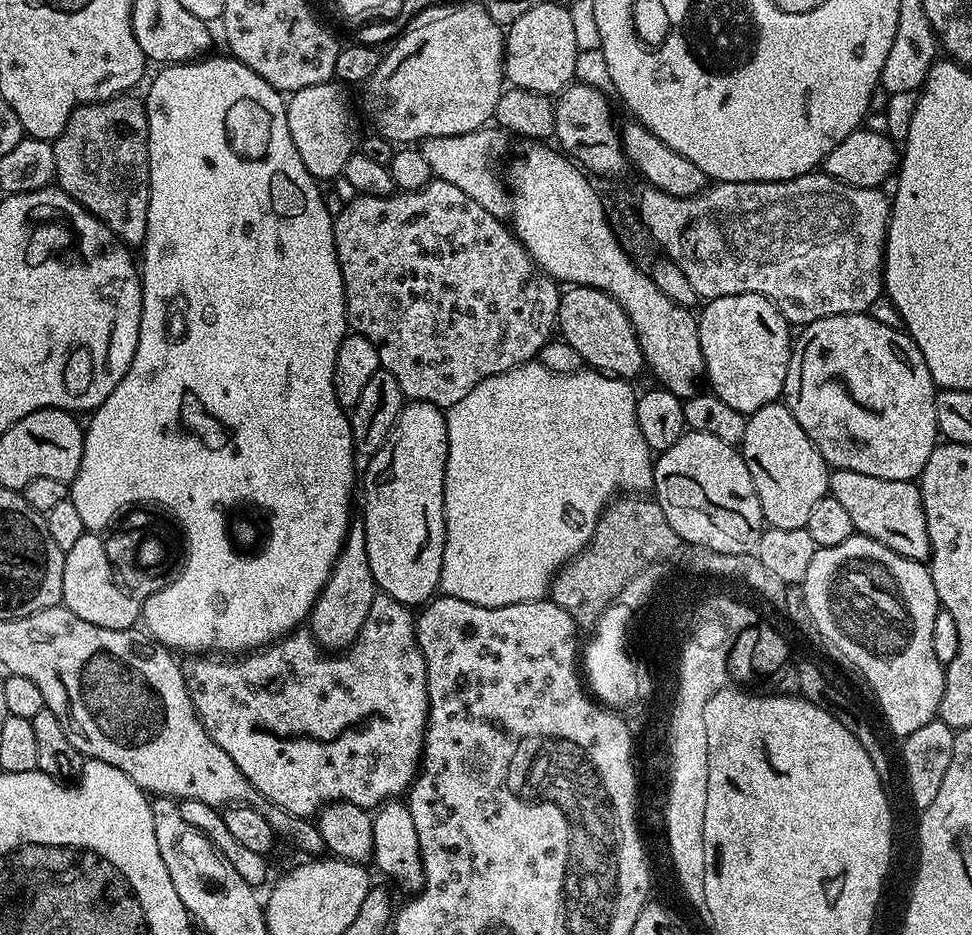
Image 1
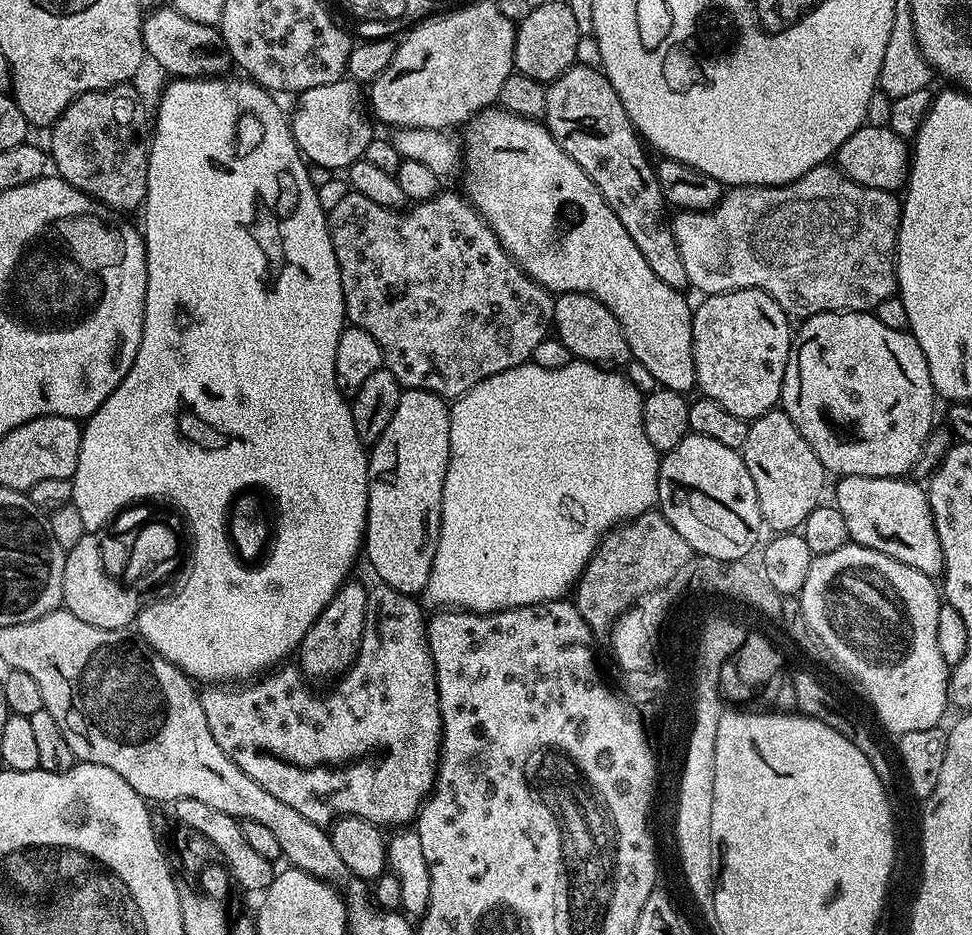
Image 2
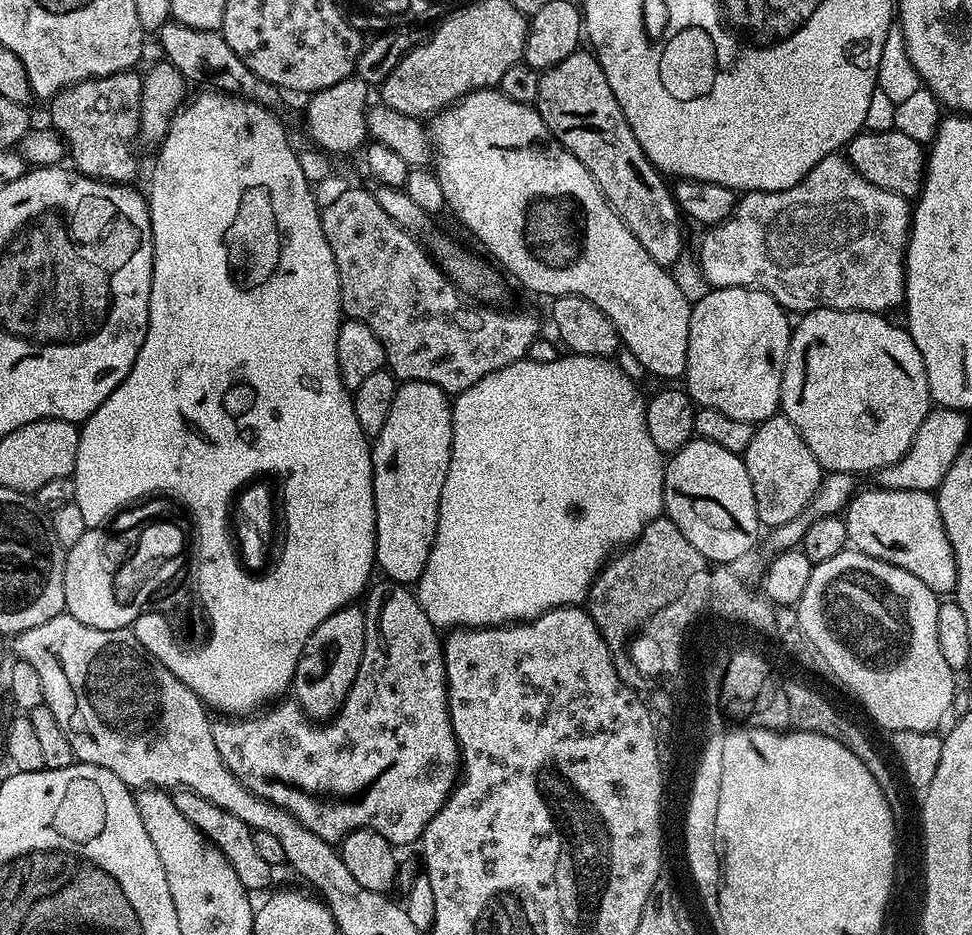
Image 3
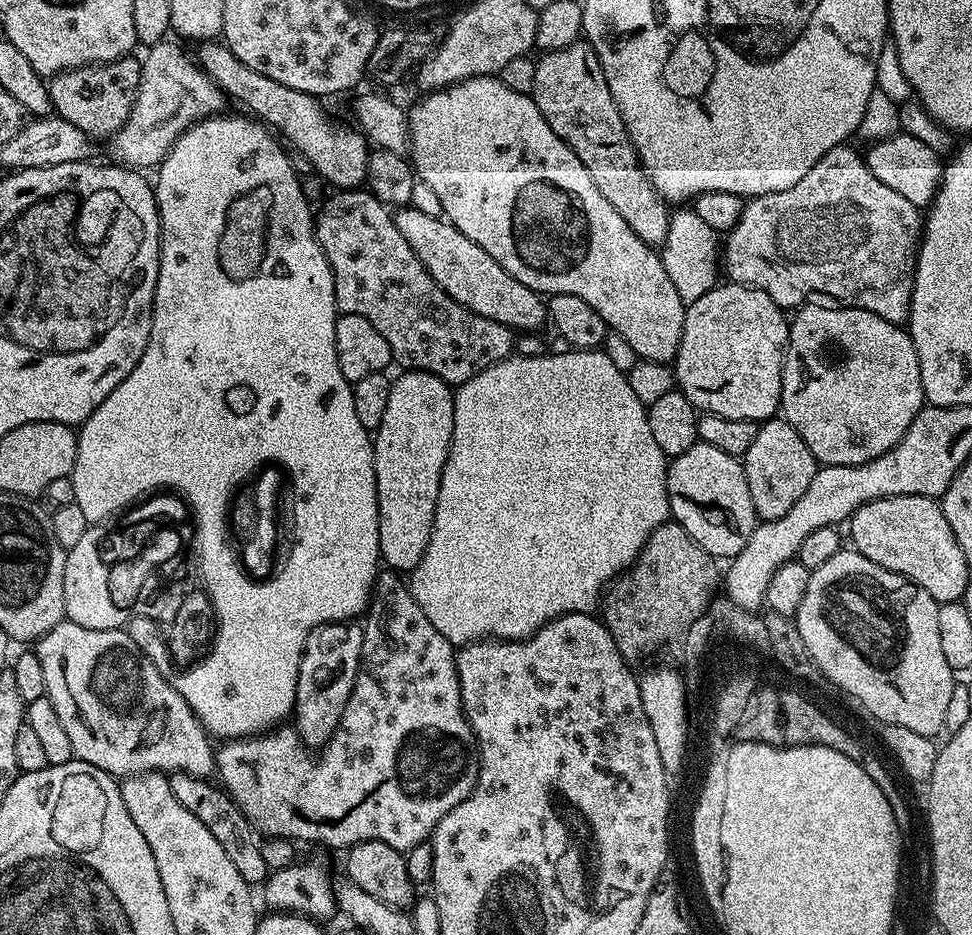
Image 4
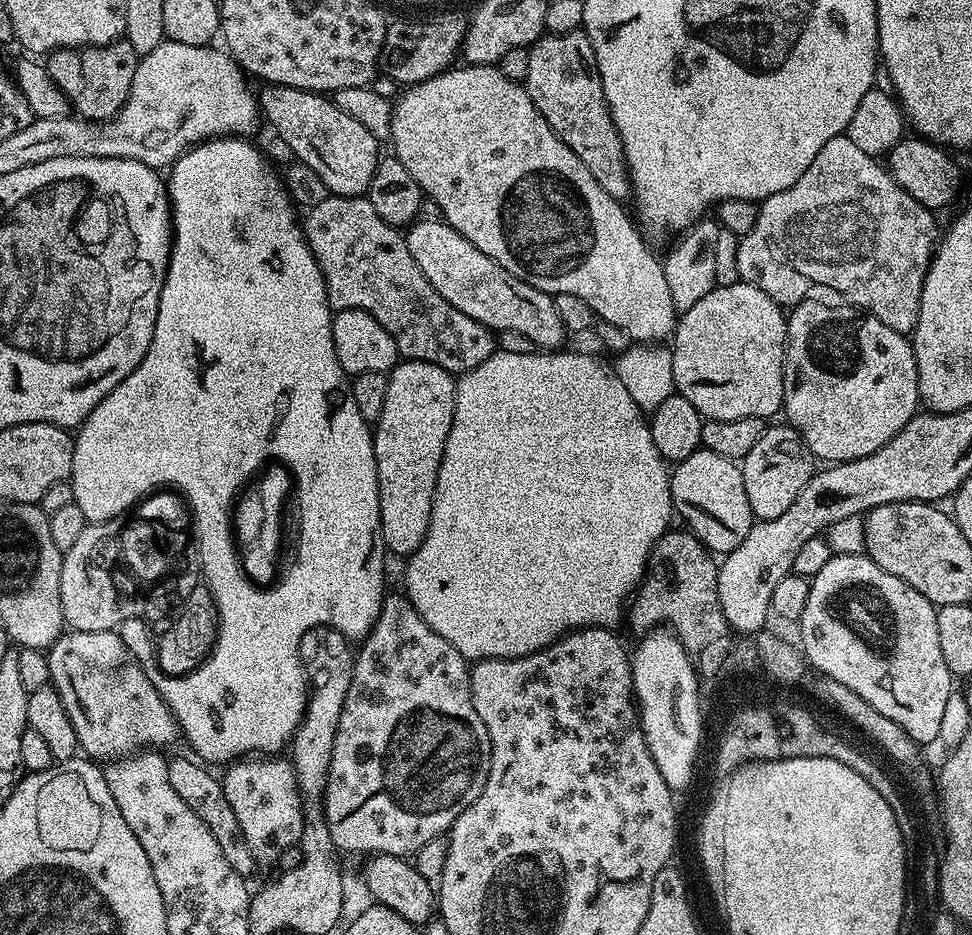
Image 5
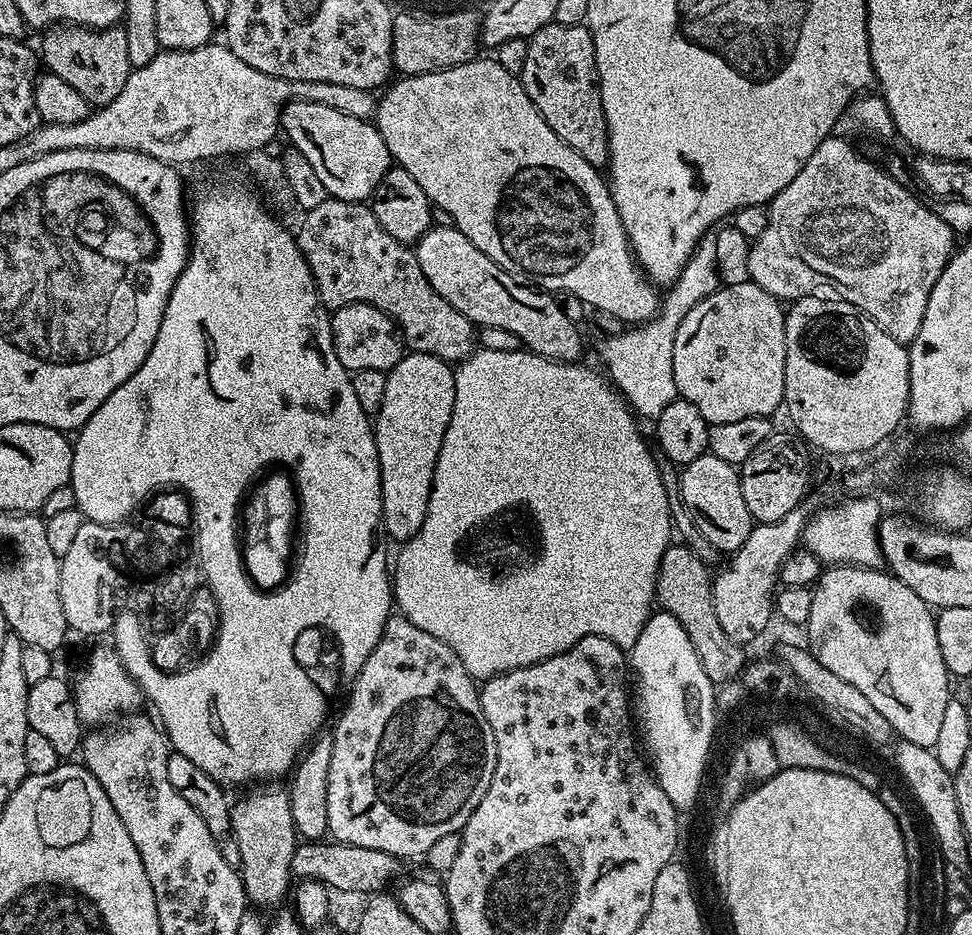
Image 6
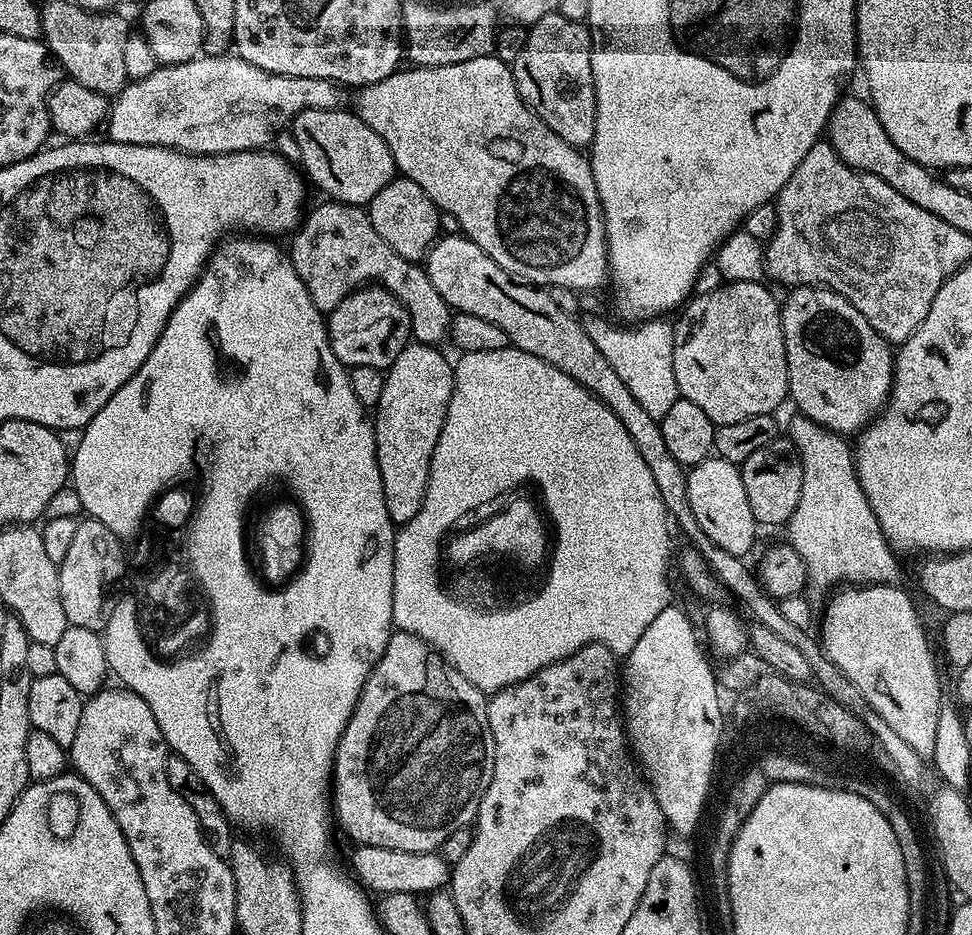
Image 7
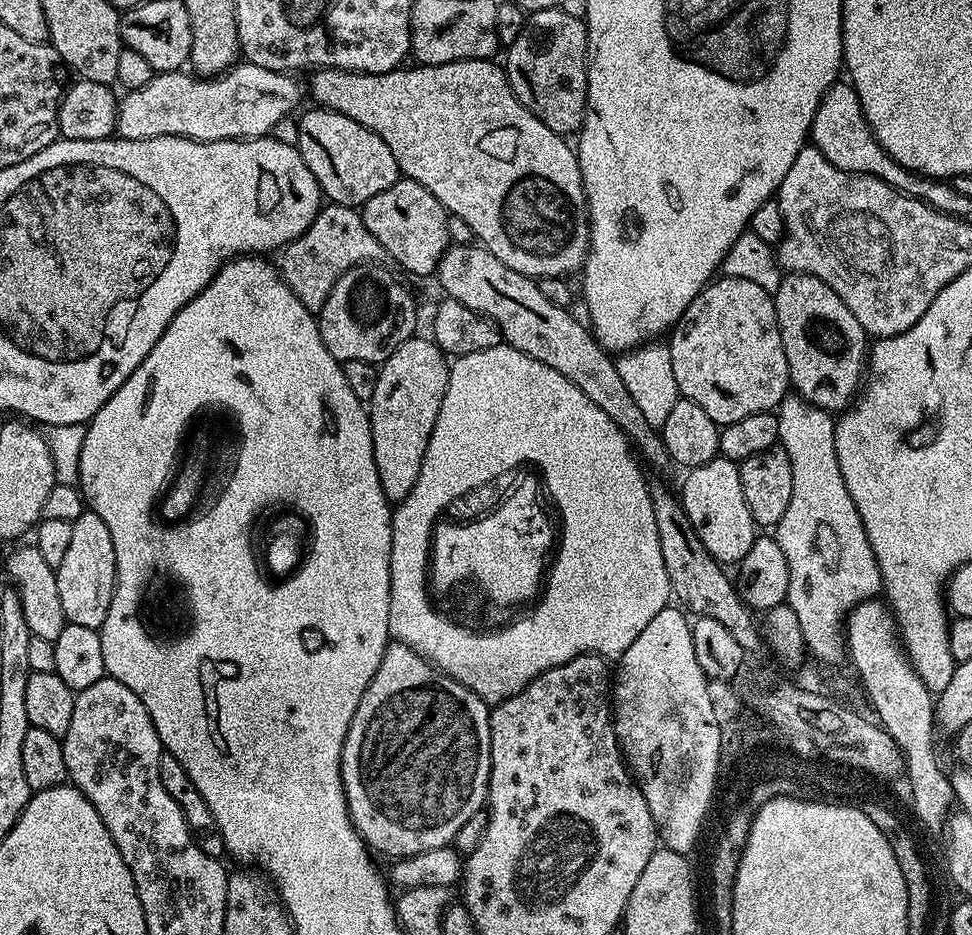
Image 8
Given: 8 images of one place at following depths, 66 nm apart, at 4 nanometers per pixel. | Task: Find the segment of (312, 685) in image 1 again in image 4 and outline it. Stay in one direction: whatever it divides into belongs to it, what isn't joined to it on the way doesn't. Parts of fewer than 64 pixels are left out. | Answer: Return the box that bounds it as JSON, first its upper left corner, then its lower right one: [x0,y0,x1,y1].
[215,570,480,854]

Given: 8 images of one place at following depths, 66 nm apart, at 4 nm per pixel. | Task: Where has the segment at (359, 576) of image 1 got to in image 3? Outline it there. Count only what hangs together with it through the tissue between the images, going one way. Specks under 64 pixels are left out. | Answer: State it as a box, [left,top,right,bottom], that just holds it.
[290,606,365,722]

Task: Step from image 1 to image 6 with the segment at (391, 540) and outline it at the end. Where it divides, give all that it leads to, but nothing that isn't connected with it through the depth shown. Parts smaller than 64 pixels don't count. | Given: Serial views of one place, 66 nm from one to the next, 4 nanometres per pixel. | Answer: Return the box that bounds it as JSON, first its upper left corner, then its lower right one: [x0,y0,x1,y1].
[374,352,455,541]

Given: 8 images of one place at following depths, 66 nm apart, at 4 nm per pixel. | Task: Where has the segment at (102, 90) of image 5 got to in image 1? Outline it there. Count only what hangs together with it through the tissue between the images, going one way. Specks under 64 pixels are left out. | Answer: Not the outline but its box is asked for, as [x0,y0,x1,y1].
[52,94,150,246]

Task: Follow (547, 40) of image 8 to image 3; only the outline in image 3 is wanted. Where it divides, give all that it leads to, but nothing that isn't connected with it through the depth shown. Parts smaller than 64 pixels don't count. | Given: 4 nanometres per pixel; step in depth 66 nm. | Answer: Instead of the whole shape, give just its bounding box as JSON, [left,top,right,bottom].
[534,50,684,269]

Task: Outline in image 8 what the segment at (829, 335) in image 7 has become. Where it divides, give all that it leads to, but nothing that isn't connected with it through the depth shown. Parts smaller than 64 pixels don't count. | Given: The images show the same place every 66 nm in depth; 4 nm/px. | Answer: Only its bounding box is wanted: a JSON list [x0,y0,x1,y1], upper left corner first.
[774,272,868,414]

